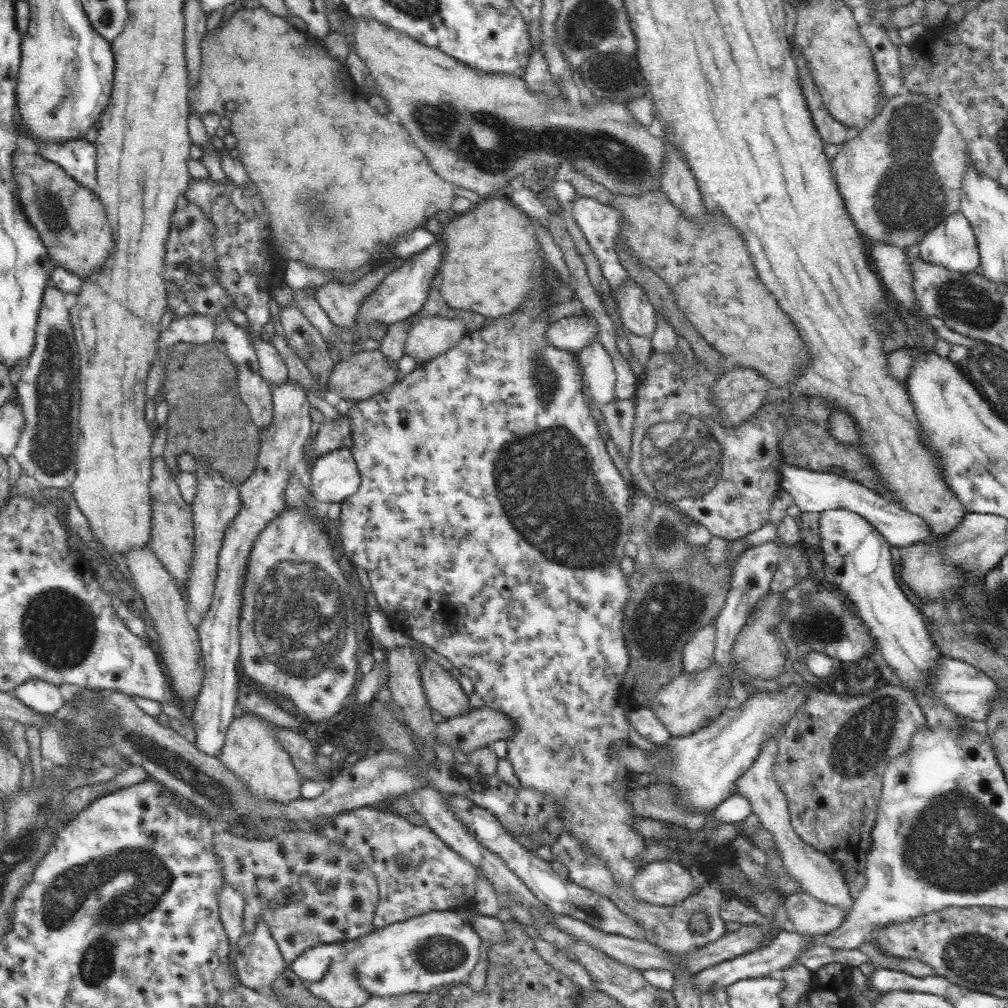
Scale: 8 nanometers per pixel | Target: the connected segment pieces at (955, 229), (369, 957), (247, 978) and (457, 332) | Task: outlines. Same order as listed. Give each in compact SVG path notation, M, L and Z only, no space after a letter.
M958 210L929 230L919 242L922 261L950 271L974 272L980 269L980 250L969 220Z
M431 910L405 921L371 930L354 940L322 943L305 950L291 967L304 982L316 982L324 976L334 958L345 956L355 970L358 982L371 996L428 993L432 988L467 982L480 958L481 937L472 928L471 918L477 910Z
M262 919L257 922L254 932L246 932L238 940L234 964L238 982L256 990L269 990L272 981L288 965L268 925Z
M441 310L432 317L422 317L408 331L404 352L420 363L428 362L454 348L468 332L462 319L450 319Z

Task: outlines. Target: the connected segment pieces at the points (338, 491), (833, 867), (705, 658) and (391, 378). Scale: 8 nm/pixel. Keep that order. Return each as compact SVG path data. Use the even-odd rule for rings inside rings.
M342 446L313 462L309 489L320 502L341 503L358 490L360 481L350 448Z
M776 732L776 736L768 738L762 744L762 750L752 763L752 766L736 781L737 792L750 801L752 812L759 818L761 825L773 834L775 846L779 848L779 854L783 866L794 880L802 885L802 889L823 903L839 906L848 912L853 906L848 883L842 867L831 860L826 853L806 844L791 825L791 814L788 801L782 792L780 785L774 778L774 760L778 752L780 736L783 732Z
M716 621L700 628L683 649L683 673L701 672L714 662Z
M380 348L361 350L350 354L346 360L336 363L330 373L327 388L338 393L344 401L368 400L374 393L380 392L394 384L398 376L398 362L388 360Z

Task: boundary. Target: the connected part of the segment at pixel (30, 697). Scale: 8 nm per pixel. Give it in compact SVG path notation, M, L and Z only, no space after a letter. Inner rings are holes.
M41 678L26 680L15 688L14 693L22 703L42 714L54 715L66 704L59 685Z

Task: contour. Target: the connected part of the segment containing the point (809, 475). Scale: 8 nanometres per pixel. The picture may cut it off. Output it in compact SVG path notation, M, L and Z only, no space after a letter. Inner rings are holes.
M782 462L777 470L779 485L787 490L795 500L802 514L819 514L830 508L851 510L865 518L890 543L890 546L908 547L917 542L928 540L930 527L921 516L906 510L901 504L885 495L870 490L866 485L849 479L847 476L822 471L813 471L804 467Z

